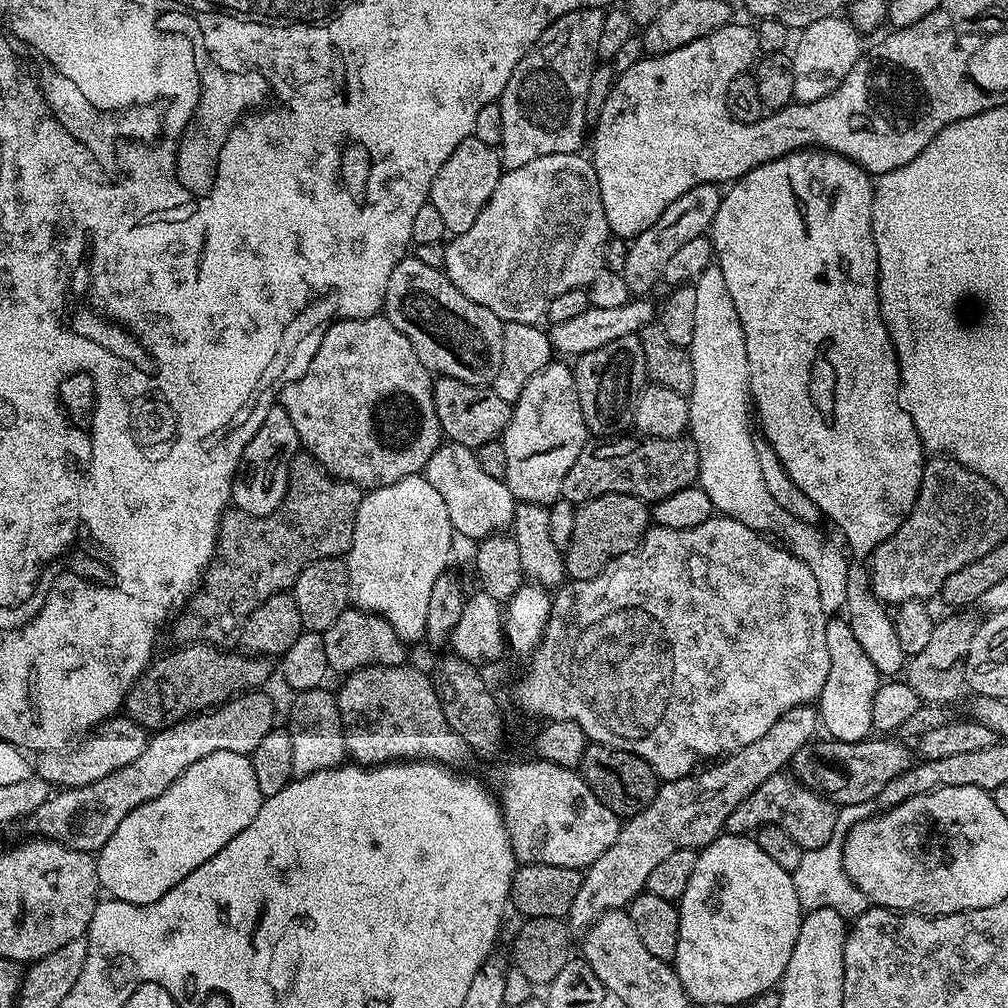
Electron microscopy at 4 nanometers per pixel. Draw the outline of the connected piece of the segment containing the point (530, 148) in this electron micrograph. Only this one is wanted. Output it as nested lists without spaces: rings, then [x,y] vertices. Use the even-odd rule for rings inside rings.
[[[583,8],[558,17],[538,42],[514,66],[510,82],[498,101],[502,110],[502,138],[498,145],[505,169],[526,166],[534,158],[580,152],[585,147],[584,127],[590,124],[586,94],[592,70],[598,63],[598,37],[605,9]]]

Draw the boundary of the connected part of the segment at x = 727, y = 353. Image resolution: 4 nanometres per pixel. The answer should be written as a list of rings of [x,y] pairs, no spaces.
[[[716,270],[702,273],[694,287],[698,294],[698,307],[694,342],[690,349],[694,362],[694,386],[688,402],[688,427],[690,438],[698,446],[698,487],[709,495],[713,509],[719,515],[734,518],[742,522],[742,526],[775,538],[793,556],[806,562],[806,566],[810,566],[810,574],[814,574],[818,582],[818,602],[822,602],[822,610],[825,614],[839,613],[846,604],[846,580],[850,567],[850,560],[844,557],[845,549],[827,540],[817,525],[798,522],[794,514],[782,510],[782,506],[778,506],[778,501],[770,495],[770,490],[766,490],[762,470],[758,467],[758,454],[754,454],[757,437],[748,433],[754,428],[754,420],[751,415],[744,416],[744,407],[750,404],[746,391],[746,338],[742,334],[742,322],[738,322],[738,310],[734,310],[730,290],[726,290],[726,282],[720,279]]]

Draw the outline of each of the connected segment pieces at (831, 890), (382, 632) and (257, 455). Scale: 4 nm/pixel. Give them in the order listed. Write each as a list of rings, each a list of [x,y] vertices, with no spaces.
[[[858,802],[837,807],[836,825],[830,842],[826,842],[826,846],[805,851],[802,862],[798,862],[798,866],[792,872],[794,894],[798,894],[798,902],[805,913],[818,910],[819,907],[833,907],[845,918],[855,918],[869,908],[870,902],[866,894],[862,894],[862,890],[858,890],[858,886],[850,882],[844,869],[844,839],[848,837],[855,824],[868,820],[873,814],[873,802]]]
[[[355,606],[338,614],[334,626],[326,629],[322,635],[326,642],[326,662],[333,673],[347,674],[375,664],[398,666],[409,659],[409,645],[396,635],[394,626],[390,626],[386,618],[375,616],[373,612],[363,612]]]
[[[274,406],[262,418],[258,426],[258,434],[250,438],[246,450],[240,459],[240,467],[236,470],[236,479],[232,482],[231,503],[246,514],[265,516],[274,514],[278,506],[282,506],[284,496],[288,493],[288,475],[292,459],[301,451],[298,430],[294,430],[294,422],[290,422],[290,414],[279,406]]]

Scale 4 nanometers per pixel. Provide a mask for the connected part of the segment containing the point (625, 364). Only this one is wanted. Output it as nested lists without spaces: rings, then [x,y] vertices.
[[[639,335],[614,338],[614,342],[606,342],[606,346],[598,346],[598,350],[590,350],[590,354],[581,356],[575,361],[574,375],[578,390],[578,402],[582,406],[582,418],[593,437],[615,438],[627,433],[633,427],[632,419],[640,391],[649,383],[646,354],[642,354],[642,342]]]

